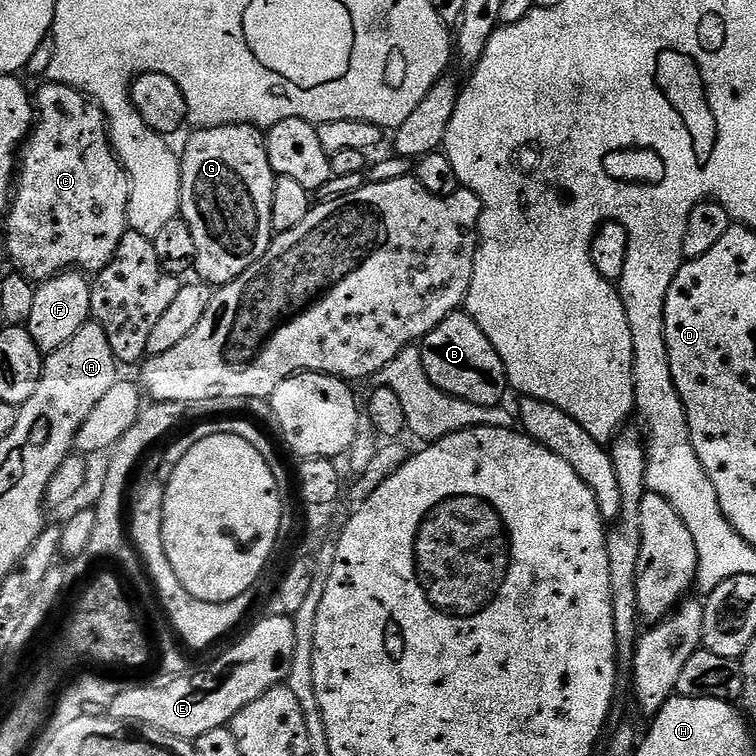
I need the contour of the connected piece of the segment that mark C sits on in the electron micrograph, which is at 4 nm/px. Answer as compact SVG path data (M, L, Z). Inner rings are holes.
M48 82L45 85L45 88L40 93L35 93L34 96L34 112L38 119L35 121L34 131L18 160L18 183L15 185L14 199L6 217L8 225L5 226L4 233L2 233L2 239L8 244L7 259L10 258L16 263L15 271L19 275L27 276L33 282L43 282L52 276L58 276L61 272L72 269L79 270L84 274L95 274L102 271L114 258L118 244L122 242L124 235L130 231L128 207L130 206L130 194L133 190L132 180L129 178L127 170L121 166L119 158L116 157L116 149L112 146L108 120L95 100L88 99L83 92L65 84Z

